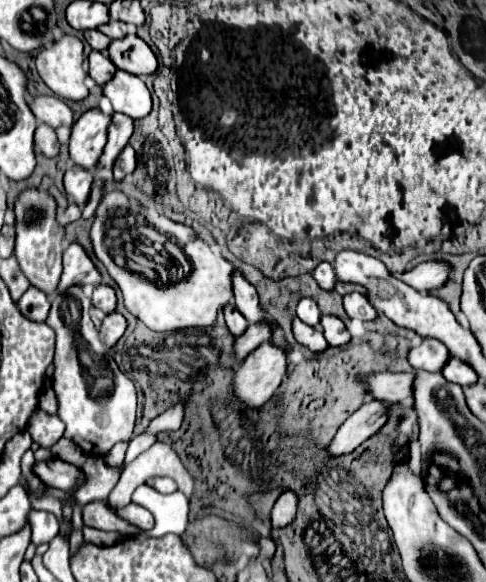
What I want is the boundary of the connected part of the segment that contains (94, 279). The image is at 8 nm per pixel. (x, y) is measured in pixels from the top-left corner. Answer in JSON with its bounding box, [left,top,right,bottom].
[57,242,101,292]

